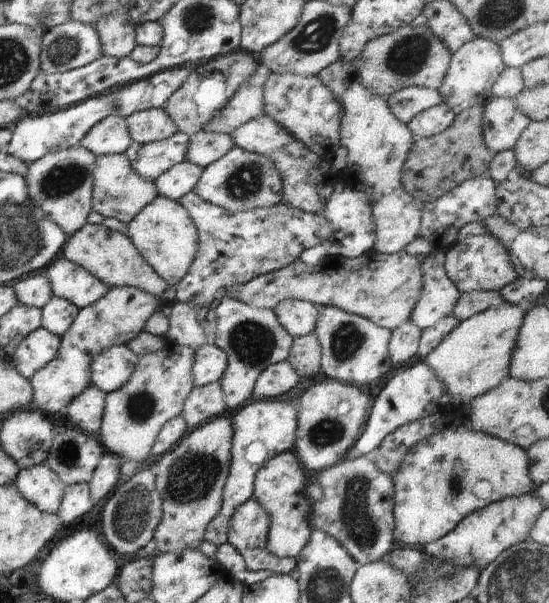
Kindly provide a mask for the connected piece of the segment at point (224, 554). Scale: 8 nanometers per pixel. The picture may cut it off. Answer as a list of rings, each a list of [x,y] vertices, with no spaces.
[[[229,543],[218,546],[215,560],[231,577],[242,582],[245,586],[263,582],[265,579],[273,576],[270,570],[261,572],[248,571],[242,556],[236,551],[236,548]]]

